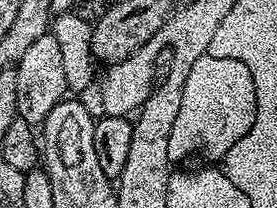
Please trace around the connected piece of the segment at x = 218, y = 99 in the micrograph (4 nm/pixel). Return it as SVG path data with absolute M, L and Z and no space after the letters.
M204 57L202 61L198 61L198 65L192 65L192 68L194 73L191 73L190 85L186 87L186 101L182 101L182 117L178 117L178 125L172 125L174 129L170 130L174 137L170 139L168 152L176 158L194 154L219 156L222 150L240 141L239 137L234 137L234 129L242 129L242 133L245 133L250 124L255 123L256 90L250 89L250 85L246 85L242 77L238 77L238 81L230 85L230 77L226 77L226 73L230 73L230 69L226 69L226 61L210 61Z

